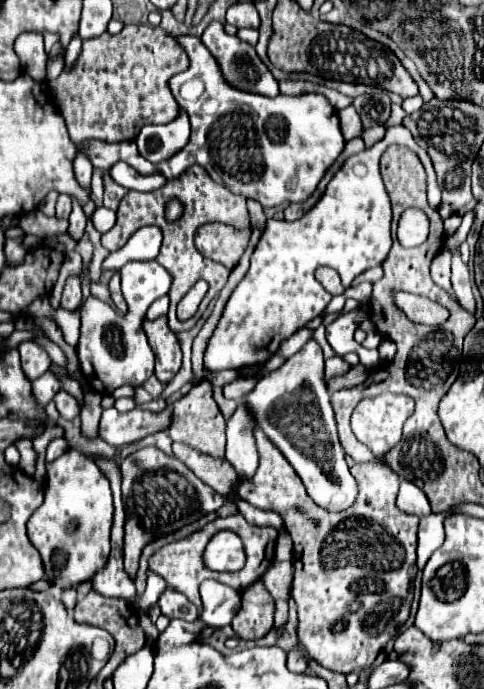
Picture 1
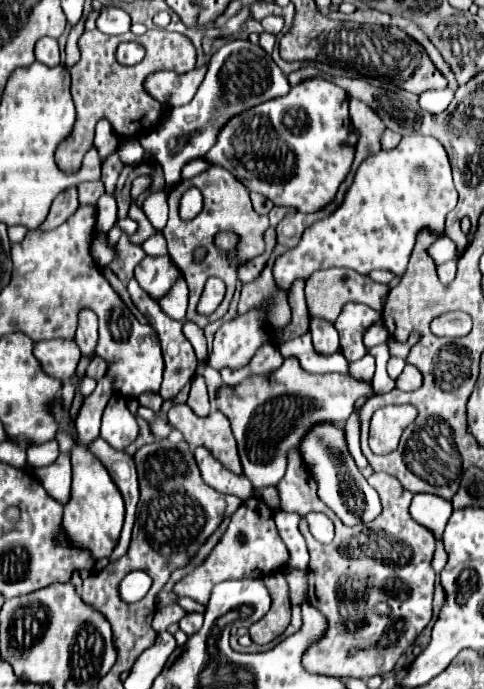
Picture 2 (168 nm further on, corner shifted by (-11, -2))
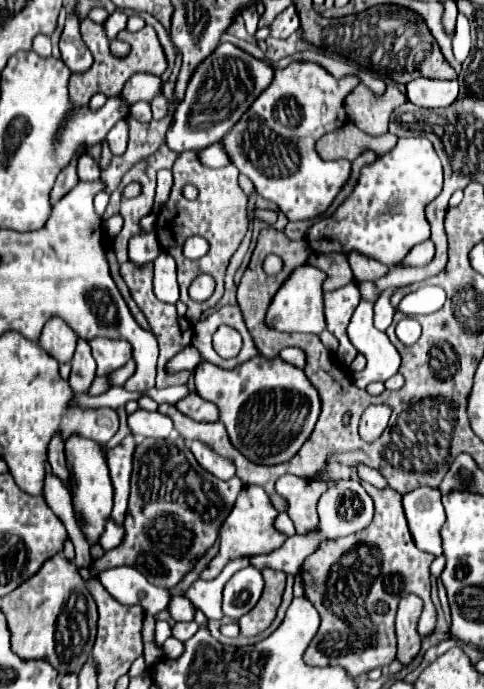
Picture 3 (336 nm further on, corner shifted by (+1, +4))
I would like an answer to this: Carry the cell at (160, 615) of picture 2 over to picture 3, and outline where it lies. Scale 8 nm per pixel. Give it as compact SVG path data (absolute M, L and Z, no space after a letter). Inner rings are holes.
M174 596L168 610L170 610L170 614L176 622L190 622L190 620L194 620L194 614L196 614L198 608L188 598Z

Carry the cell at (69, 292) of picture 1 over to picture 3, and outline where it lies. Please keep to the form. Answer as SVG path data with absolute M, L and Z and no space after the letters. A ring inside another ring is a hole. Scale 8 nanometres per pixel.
M80 338L80 346L76 346L76 354L74 354L74 360L72 360L70 384L72 384L74 392L88 394L88 388L92 386L94 378L96 378L96 362L92 360L92 356L88 352L86 340Z

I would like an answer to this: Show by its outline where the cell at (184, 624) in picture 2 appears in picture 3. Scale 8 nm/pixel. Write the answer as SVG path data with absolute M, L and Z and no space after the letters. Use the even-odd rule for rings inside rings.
M176 622L176 626L172 628L172 636L176 640L180 640L180 642L186 642L188 638L192 638L196 634L196 630L198 630L198 624L196 622L188 622L188 624Z

